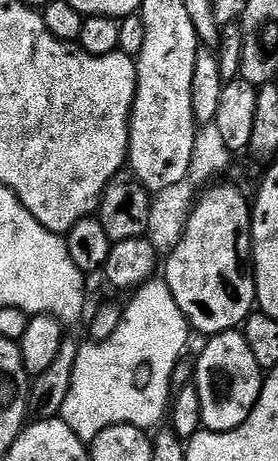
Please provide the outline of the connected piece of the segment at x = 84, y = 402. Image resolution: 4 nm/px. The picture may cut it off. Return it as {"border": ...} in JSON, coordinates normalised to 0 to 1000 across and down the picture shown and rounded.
{"border":[[[536,607],[471,644],[482,646],[468,655],[450,655],[439,698],[406,727],[349,744],[299,746],[273,770],[255,844],[216,909],[313,961],[392,922],[486,922],[493,931],[550,933],[550,922],[601,902],[619,870],[612,824],[691,733],[669,685],[633,666],[633,649],[619,649],[594,607]]]}

